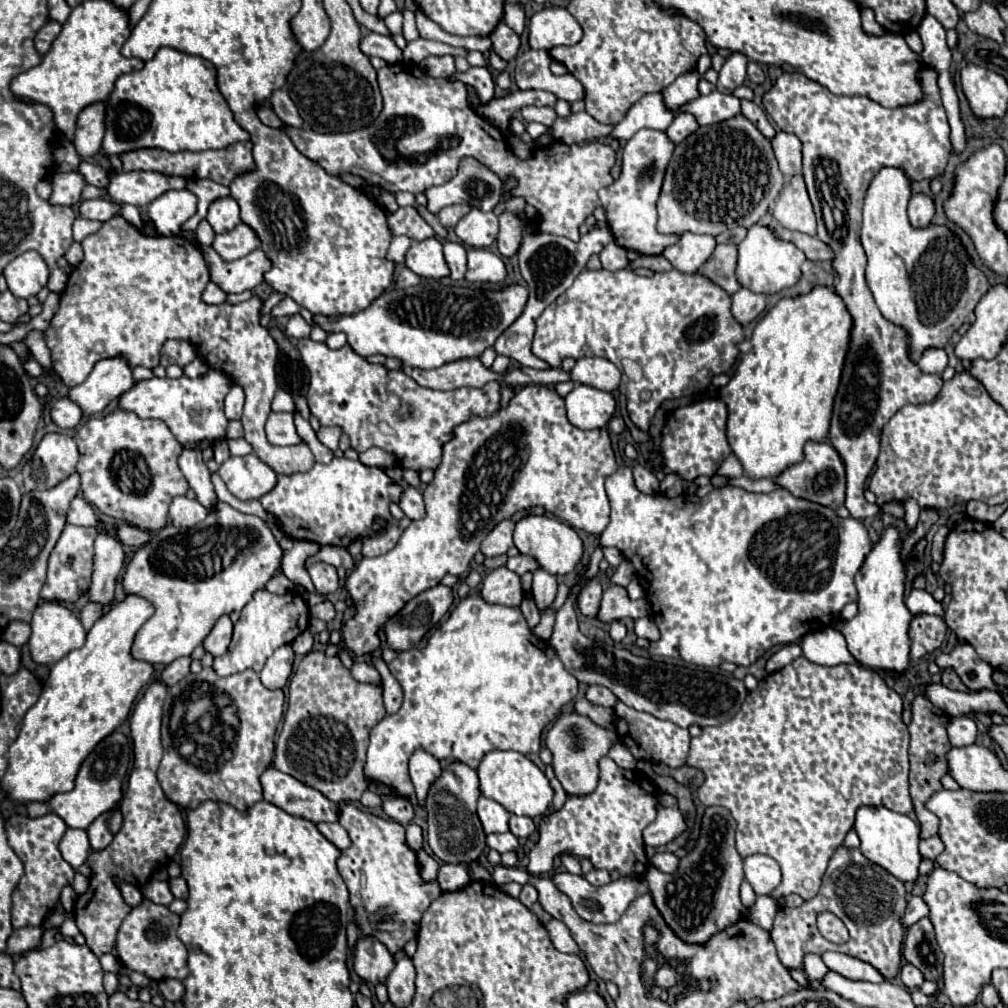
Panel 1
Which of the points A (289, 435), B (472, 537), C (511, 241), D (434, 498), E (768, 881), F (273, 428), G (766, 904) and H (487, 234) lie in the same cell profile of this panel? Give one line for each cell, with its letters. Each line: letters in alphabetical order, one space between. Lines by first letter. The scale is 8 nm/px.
A F
B D
C
E
G
H

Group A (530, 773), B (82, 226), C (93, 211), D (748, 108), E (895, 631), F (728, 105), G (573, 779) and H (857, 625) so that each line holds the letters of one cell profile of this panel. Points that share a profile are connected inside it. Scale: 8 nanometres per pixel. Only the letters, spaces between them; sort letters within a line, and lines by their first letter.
A
B
C
D
E H
F
G

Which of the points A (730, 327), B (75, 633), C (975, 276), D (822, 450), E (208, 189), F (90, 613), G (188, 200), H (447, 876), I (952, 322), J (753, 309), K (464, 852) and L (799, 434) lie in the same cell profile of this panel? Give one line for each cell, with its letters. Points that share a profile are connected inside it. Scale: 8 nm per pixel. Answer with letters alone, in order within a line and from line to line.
A
B
C I
D
E
F
G
H
J
K
L

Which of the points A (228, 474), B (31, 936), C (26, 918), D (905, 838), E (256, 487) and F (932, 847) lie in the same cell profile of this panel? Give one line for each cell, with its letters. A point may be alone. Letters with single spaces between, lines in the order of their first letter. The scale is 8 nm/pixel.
A E
B
C
D
F

